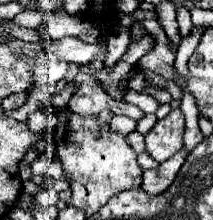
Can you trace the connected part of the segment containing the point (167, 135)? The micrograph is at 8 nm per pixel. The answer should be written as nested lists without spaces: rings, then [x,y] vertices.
[[[172,110],[146,134],[146,152],[156,162],[164,162],[184,146],[182,134],[184,134],[184,116],[180,110]]]

